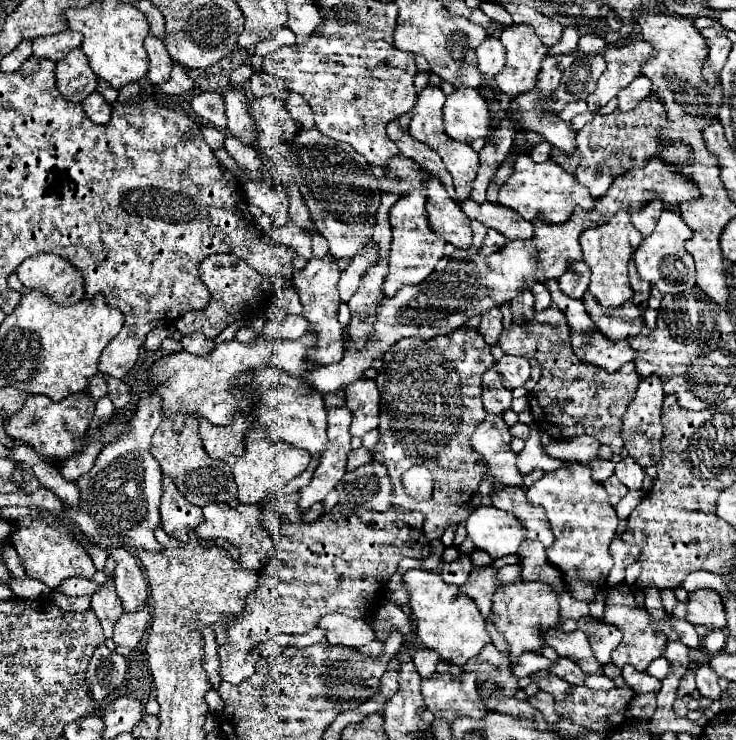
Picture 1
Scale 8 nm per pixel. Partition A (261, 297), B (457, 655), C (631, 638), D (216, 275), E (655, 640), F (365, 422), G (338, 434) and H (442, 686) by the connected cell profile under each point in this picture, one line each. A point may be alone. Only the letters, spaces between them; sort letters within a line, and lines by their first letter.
A D
B
C E
F
G
H

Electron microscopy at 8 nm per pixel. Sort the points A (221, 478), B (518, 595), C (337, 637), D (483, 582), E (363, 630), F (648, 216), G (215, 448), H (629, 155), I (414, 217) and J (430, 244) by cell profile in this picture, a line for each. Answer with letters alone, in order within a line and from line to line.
A
B
C E
D
F
G
H
I J

